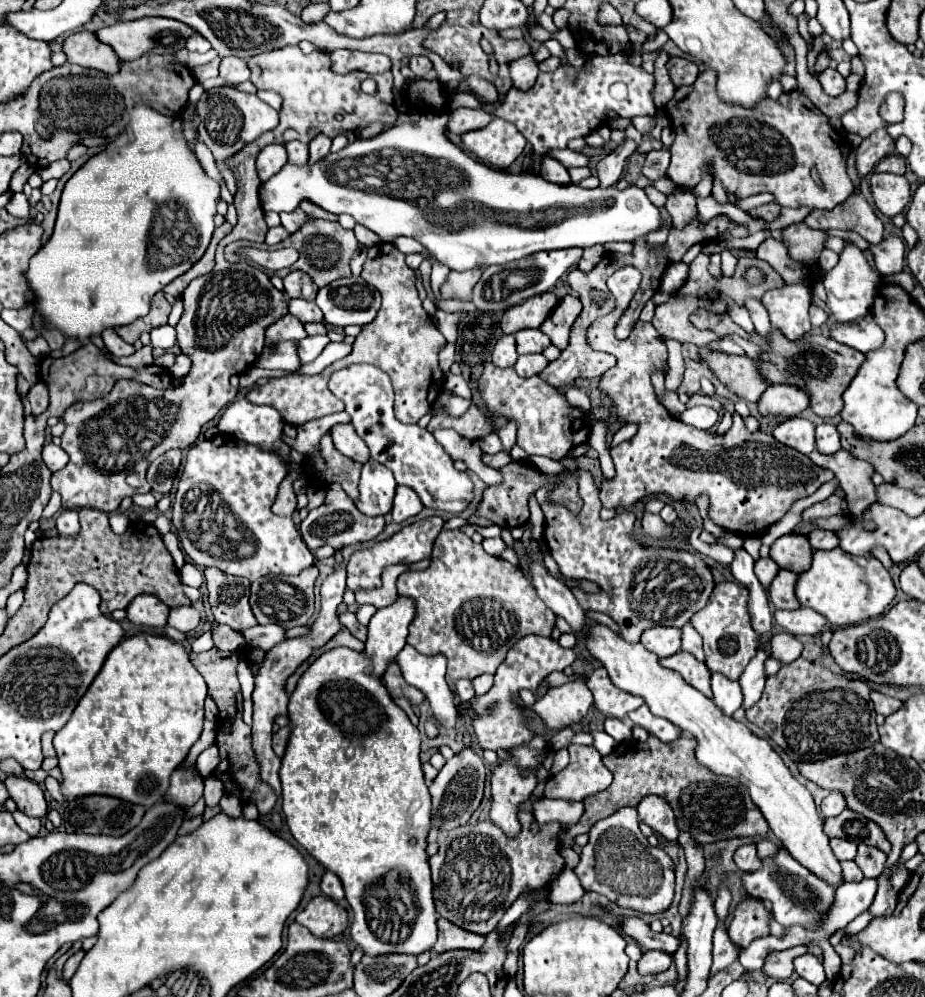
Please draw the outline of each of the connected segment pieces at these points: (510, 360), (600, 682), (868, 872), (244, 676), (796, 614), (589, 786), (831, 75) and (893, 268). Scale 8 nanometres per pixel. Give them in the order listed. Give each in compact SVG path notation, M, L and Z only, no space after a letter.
M503 335L493 349L493 365L497 367L513 367L517 361L517 351L515 351L515 337L513 335Z
M599 667L591 673L591 677L587 679L587 685L595 699L593 707L605 717L623 719L623 717L627 717L627 713L631 713L643 705L641 697L631 697L629 693L623 693L621 689L617 689L609 679L607 669L603 669L603 667Z
M863 843L859 845L855 863L863 871L865 877L879 877L885 869L885 861L887 861L887 855L883 851L869 847L869 845L863 845Z
M241 661L237 671L239 671L241 689L243 689L243 721L247 725L251 725L251 693L253 693L255 679L253 679L253 673L251 673L251 667L247 661Z
M799 607L795 611L775 611L777 623L791 635L817 635L823 631L827 619L819 615L817 611L811 611L807 607Z
M569 745L571 763L557 775L549 777L543 797L559 797L583 801L587 795L603 791L611 785L613 775L603 765L601 753L591 745Z
M827 67L825 71L821 71L817 75L817 79L823 85L823 91L827 95L831 95L831 97L837 97L837 95L841 95L845 91L845 79L835 69L831 69L831 67Z
M885 237L879 245L869 245L867 241L857 243L859 249L869 247L875 251L875 265L881 275L895 275L903 271L903 259L905 259L905 245L899 241L899 237Z

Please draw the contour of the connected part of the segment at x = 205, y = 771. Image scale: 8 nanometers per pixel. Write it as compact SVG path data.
M211 745L209 749L205 749L199 757L197 757L197 771L203 775L203 777L207 777L207 775L211 775L211 771L217 767L217 763L219 763L219 751L217 751L217 745Z

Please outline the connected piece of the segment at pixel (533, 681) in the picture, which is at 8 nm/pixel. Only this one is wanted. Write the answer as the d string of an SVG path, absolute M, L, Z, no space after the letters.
M527 635L519 639L509 651L505 661L495 671L495 683L485 695L475 695L469 703L469 717L471 717L471 729L475 735L475 741L481 749L513 749L519 745L527 745L535 733L527 727L523 707L515 703L521 689L535 691L543 677L555 669L565 669L575 661L575 651L561 647L551 637L539 637L539 635Z

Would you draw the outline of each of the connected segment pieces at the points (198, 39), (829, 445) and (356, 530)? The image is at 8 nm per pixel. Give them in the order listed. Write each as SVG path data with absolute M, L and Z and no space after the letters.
M195 35L195 37L189 37L189 39L187 39L187 49L189 49L189 51L205 53L205 51L209 51L209 49L211 49L211 43L209 43L205 37Z
M819 423L817 425L817 451L821 453L835 453L841 449L839 431L833 423Z
M335 483L327 485L325 493L327 493L325 503L309 511L309 515L301 521L301 536L310 551L316 551L323 545L331 545L333 549L345 549L349 547L349 543L367 543L383 531L385 519L379 515L377 517L363 515L351 501L351 497L347 497L347 493L341 489L341 485Z

